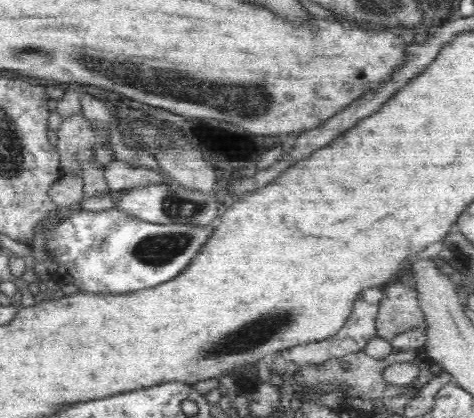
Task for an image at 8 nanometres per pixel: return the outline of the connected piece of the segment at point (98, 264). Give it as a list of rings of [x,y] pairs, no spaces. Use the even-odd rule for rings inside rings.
[[[76,207],[64,213],[63,218],[54,224],[45,245],[45,254],[57,263],[57,270],[51,274],[51,280],[65,285],[73,284],[83,293],[125,294],[173,281],[177,274],[187,269],[214,234],[214,228],[210,225],[201,227],[192,223],[152,223],[129,216],[121,208],[92,212]]]

